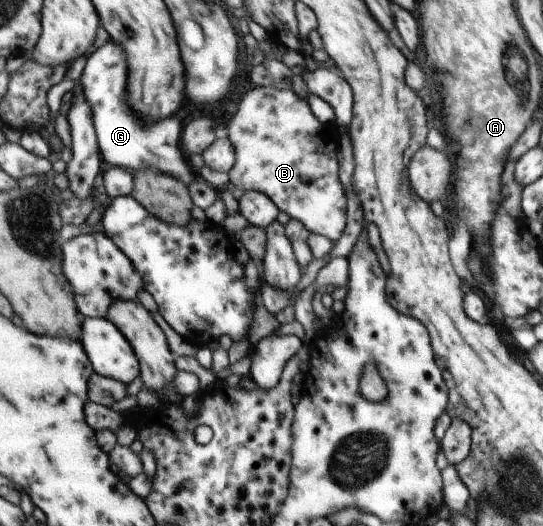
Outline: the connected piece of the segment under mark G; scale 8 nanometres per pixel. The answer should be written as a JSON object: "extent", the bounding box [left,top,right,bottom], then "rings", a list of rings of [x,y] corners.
{"extent":[79,43,198,186],"rings":[[[111,43],[105,45],[88,55],[88,59],[79,83],[83,93],[89,101],[92,112],[93,128],[100,158],[105,166],[122,168],[130,173],[144,168],[151,168],[157,172],[172,176],[181,184],[189,186],[198,176],[189,166],[186,155],[179,151],[179,135],[181,125],[173,117],[163,119],[151,127],[145,127],[139,119],[135,119],[125,107],[125,61],[123,51]]]}

